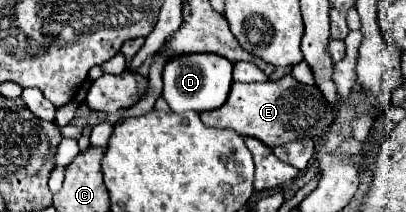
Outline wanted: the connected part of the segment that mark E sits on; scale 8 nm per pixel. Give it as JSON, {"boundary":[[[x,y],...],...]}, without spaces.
{"boundary":[[[285,74],[279,80],[265,80],[253,84],[233,82],[227,102],[217,110],[201,112],[201,120],[207,126],[231,128],[241,136],[253,136],[269,148],[277,148],[299,138],[323,136],[335,124],[337,110],[325,100],[325,96],[315,84],[305,86],[297,82],[291,74]]]}

